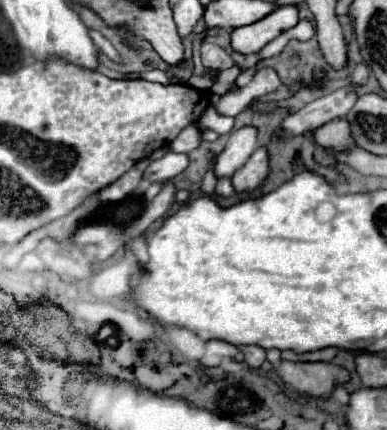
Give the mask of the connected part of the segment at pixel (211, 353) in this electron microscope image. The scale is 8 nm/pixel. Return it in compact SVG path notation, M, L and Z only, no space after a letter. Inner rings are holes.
M210 340L210 342L206 342L206 352L204 352L204 356L200 358L200 362L202 362L204 366L218 366L224 356L234 358L236 352L238 352L238 346L234 346L234 344L230 344L230 342Z

